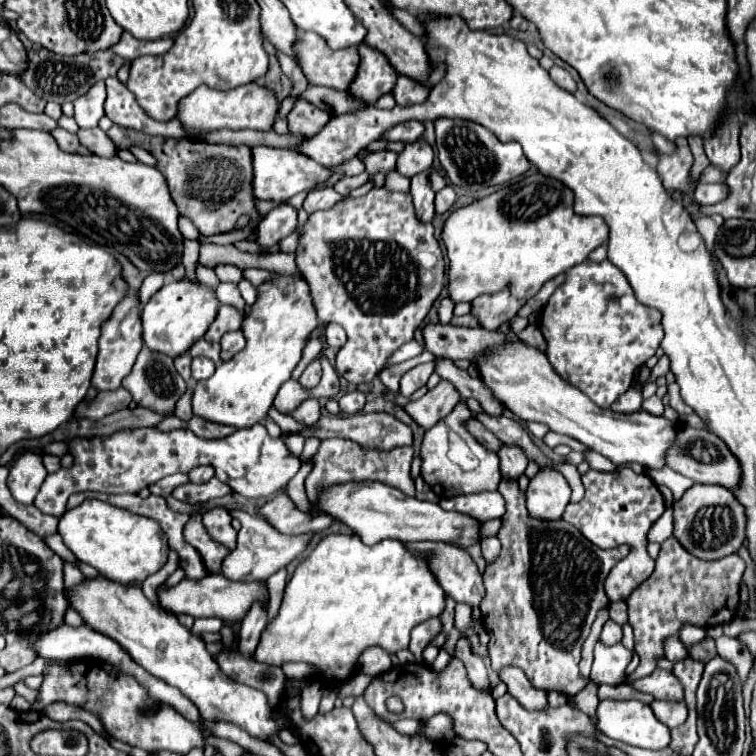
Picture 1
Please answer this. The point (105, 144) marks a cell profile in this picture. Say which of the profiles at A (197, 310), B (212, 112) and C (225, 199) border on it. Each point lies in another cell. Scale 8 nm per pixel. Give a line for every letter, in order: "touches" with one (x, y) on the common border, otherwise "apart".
A: apart
B: apart
C: touches (111, 140)

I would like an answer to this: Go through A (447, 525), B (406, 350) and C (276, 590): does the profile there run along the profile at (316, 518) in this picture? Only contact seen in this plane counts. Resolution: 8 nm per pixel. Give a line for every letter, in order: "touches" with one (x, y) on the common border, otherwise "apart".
A: touches (325, 513)
B: apart
C: apart

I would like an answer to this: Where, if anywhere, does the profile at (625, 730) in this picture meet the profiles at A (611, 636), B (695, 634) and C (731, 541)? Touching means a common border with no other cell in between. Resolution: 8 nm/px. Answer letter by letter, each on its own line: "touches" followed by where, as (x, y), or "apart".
A: apart
B: apart
C: apart

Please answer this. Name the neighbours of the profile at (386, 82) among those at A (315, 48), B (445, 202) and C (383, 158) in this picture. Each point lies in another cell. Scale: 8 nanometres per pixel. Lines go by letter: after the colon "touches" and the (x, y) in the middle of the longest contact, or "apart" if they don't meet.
A: touches (356, 70)
B: apart
C: apart

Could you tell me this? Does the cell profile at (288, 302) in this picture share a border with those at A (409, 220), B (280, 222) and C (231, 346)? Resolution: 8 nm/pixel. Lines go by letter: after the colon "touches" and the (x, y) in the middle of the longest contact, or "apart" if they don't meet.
A: touches (310, 295)
B: apart
C: touches (240, 350)

